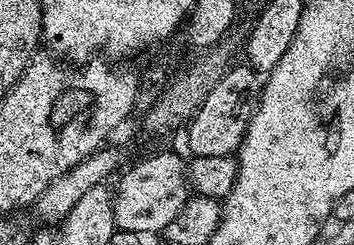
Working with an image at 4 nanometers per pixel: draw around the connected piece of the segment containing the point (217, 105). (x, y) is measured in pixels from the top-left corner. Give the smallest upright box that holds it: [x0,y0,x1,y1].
[186,64,256,157]

